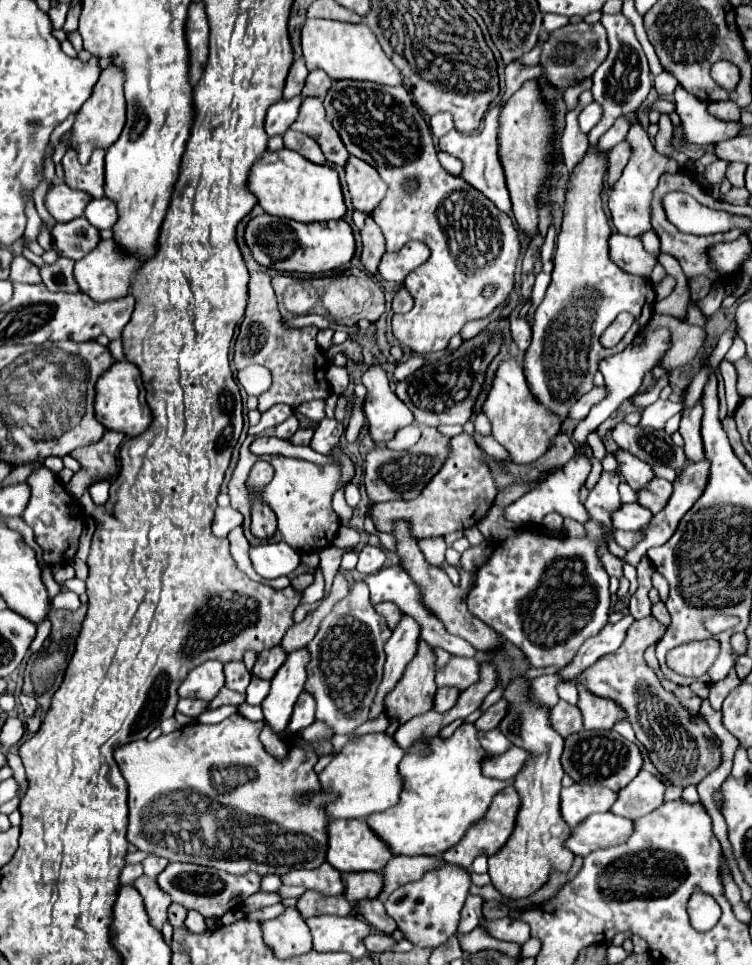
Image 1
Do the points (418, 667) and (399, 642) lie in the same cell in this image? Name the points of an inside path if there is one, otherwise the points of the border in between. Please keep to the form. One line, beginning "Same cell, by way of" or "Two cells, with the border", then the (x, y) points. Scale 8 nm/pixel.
Two cells, with the border (384, 709), (384, 699), (397, 685), (401, 676), (403, 676), (406, 665), (414, 658), (420, 637)

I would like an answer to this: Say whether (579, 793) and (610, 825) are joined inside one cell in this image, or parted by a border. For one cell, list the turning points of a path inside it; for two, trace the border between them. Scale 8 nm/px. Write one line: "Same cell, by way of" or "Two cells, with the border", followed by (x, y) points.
Two cells, with the border (570, 828), (581, 824), (583, 820), (586, 820), (593, 814), (610, 811)

